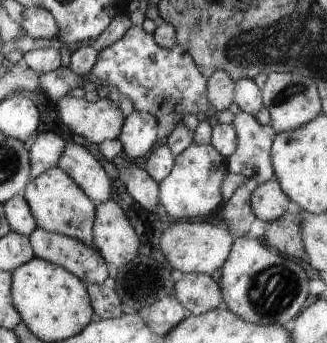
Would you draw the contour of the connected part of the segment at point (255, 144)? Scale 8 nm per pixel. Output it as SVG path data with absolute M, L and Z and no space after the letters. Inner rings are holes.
M237 113L232 123L237 134L236 150L229 156L229 173L249 177L254 185L274 177L271 161L272 143L276 131L257 122L253 114Z

